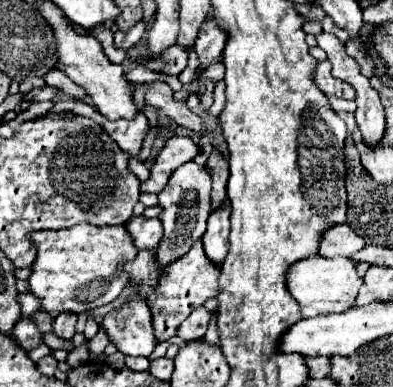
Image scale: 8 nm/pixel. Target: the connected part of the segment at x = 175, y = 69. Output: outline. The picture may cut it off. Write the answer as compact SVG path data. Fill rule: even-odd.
M172 45L172 49L166 49L166 53L164 53L164 57L160 57L160 61L156 61L154 57L146 57L146 59L138 59L138 61L144 63L144 67L148 67L150 71L162 71L166 75L180 75L188 61L188 49L184 49L180 45Z

